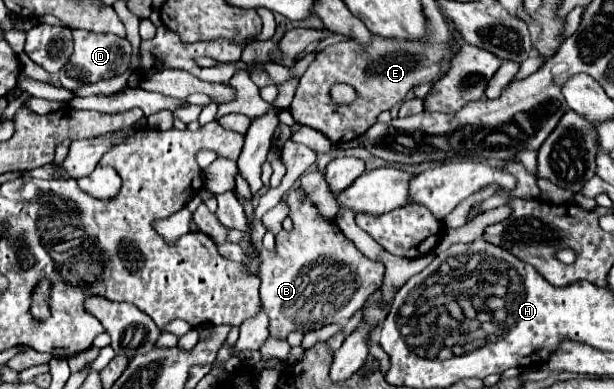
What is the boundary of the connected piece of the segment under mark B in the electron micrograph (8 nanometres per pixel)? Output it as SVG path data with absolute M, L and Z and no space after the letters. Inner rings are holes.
M302 189L290 191L286 195L286 203L290 207L288 217L292 219L294 229L290 233L282 231L276 237L276 255L264 249L260 251L260 269L258 269L258 277L262 281L260 299L270 321L268 331L270 337L282 341L292 331L300 331L306 335L308 331L320 329L330 323L346 323L364 305L364 301L382 285L386 271L382 263L364 257L334 223L322 223L322 217L318 215L316 207L302 195Z

